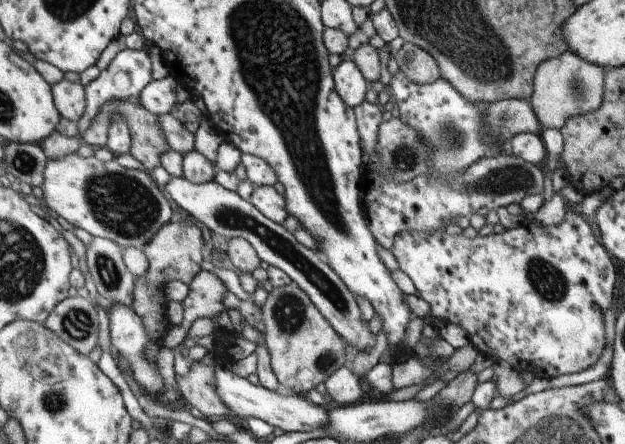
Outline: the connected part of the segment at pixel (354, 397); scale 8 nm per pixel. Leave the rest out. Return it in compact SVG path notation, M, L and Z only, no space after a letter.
M349 365L334 372L326 380L325 386L333 400L343 407L359 402L363 396L361 380L355 372L351 371Z

